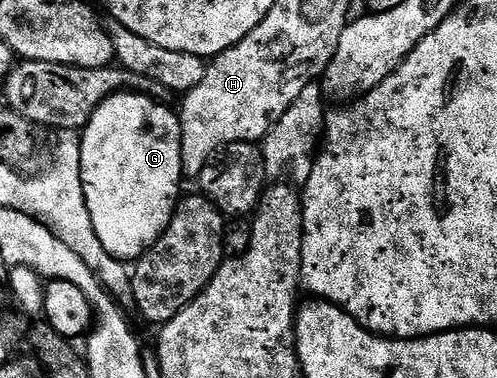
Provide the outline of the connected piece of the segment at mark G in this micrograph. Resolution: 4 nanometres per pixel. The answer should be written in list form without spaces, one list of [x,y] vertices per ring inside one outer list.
[[[124,92],[115,94],[109,100],[101,103],[93,112],[93,116],[87,121],[86,126],[81,131],[81,180],[83,181],[83,191],[85,192],[85,204],[89,216],[93,220],[93,228],[97,232],[97,240],[101,240],[101,245],[109,256],[120,260],[138,260],[152,244],[158,240],[165,232],[169,220],[175,214],[176,205],[181,197],[179,185],[185,182],[183,165],[181,164],[181,124],[178,113],[166,102],[159,102],[156,98],[151,98],[147,94],[133,94]]]

